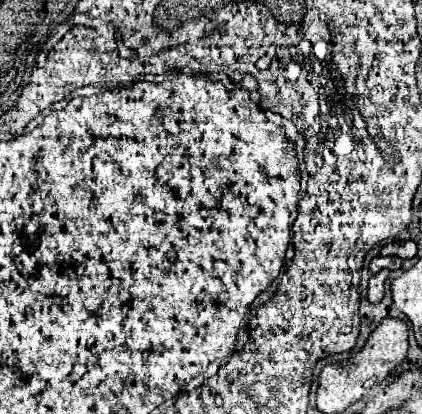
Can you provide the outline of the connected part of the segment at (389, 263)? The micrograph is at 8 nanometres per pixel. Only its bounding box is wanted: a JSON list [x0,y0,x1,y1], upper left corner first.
[369,257,401,273]

